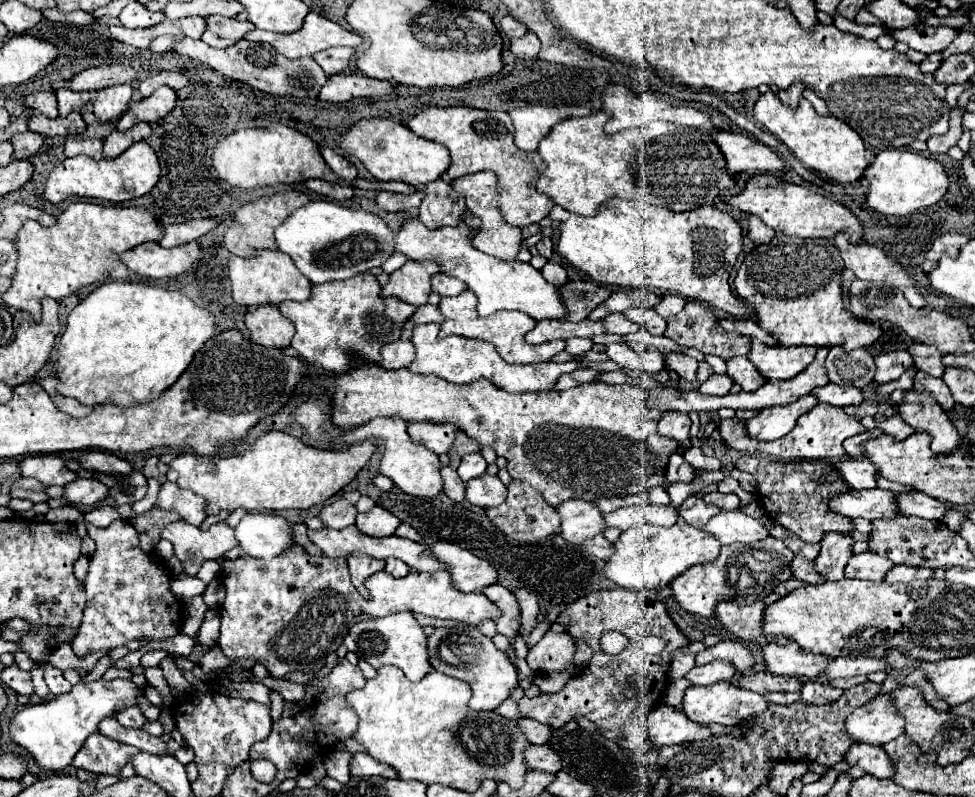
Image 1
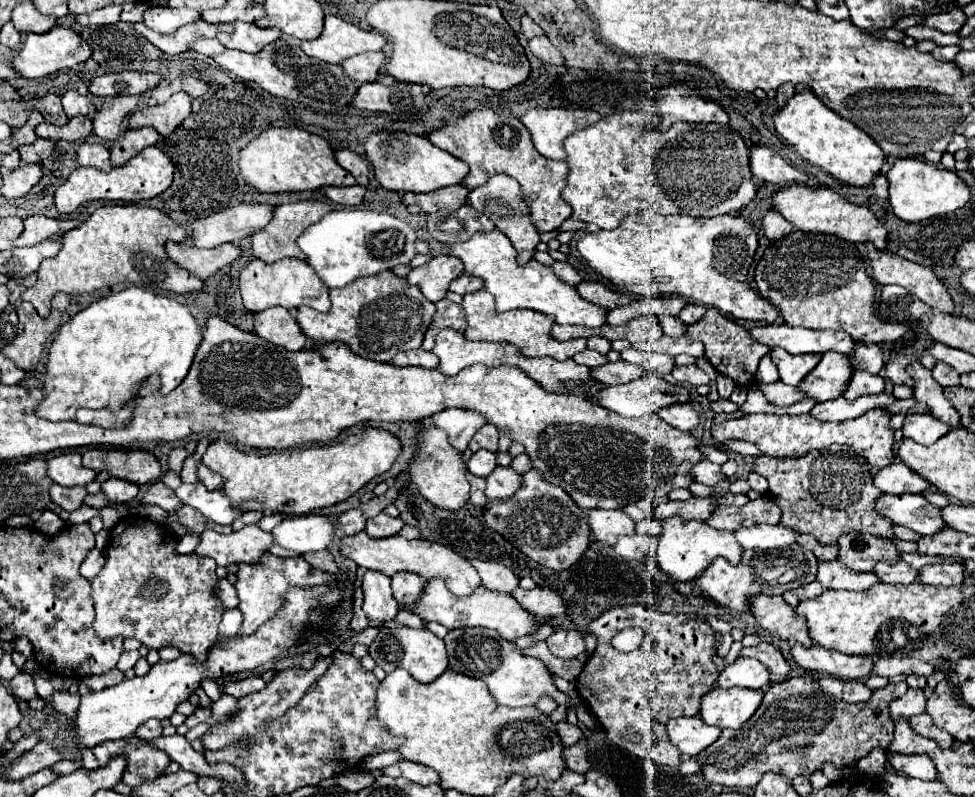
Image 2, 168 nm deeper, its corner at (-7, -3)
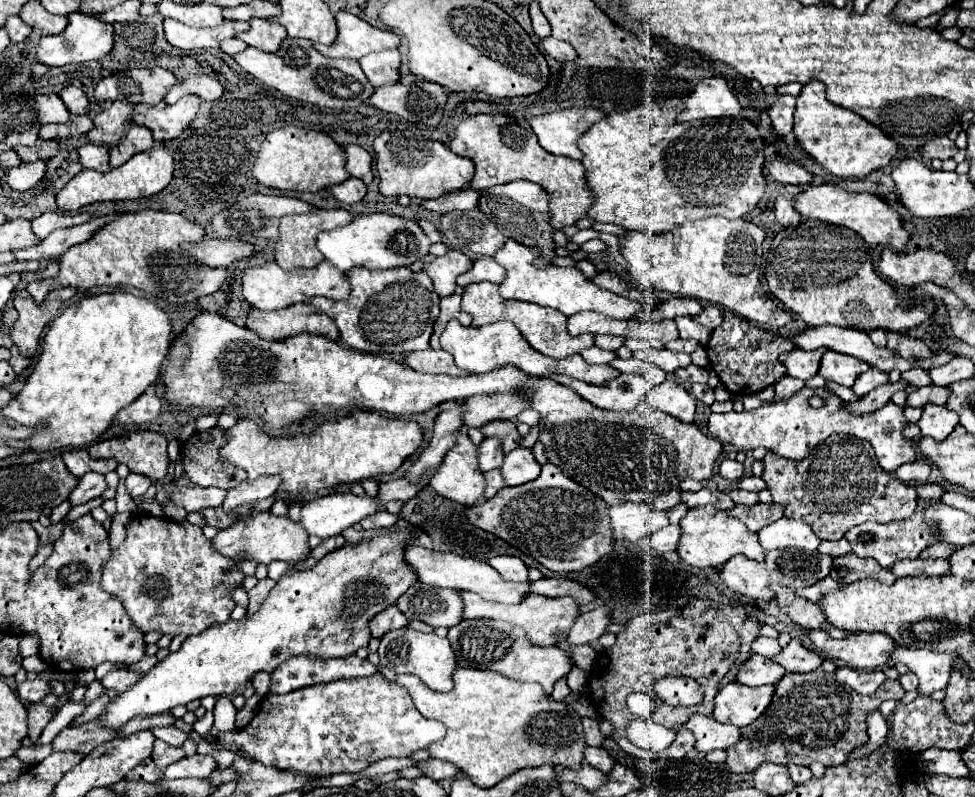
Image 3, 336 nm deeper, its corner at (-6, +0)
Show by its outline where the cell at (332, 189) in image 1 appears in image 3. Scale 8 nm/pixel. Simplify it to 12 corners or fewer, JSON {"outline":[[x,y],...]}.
{"outline":[[348,178],[330,188],[330,194],[346,204],[360,202],[366,184]]}

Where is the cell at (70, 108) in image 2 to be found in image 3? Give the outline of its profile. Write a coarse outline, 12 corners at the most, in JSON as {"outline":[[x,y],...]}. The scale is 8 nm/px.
{"outline":[[76,86],[60,92],[72,116],[88,112],[88,98]]}

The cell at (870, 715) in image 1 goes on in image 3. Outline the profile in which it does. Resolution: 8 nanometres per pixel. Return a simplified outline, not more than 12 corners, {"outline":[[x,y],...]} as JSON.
{"outline":[[901,648],[890,664],[918,676],[920,696],[946,688],[954,654]]}

